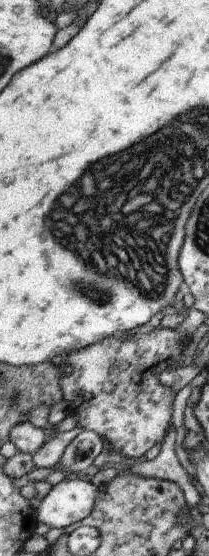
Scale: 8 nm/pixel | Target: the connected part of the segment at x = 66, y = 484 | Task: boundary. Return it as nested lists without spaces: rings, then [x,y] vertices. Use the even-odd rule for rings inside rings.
[[[70,476],[51,486],[49,492],[34,510],[35,522],[44,523],[50,528],[72,528],[77,524],[82,524],[82,520],[90,514],[98,488],[90,481],[79,479],[78,476]]]

